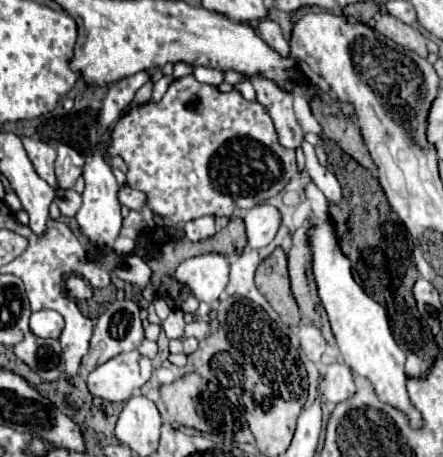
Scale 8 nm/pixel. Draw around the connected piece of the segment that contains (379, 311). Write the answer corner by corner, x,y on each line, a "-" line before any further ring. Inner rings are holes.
329,224
313,226
309,230
309,244
313,250
313,274
319,288
319,298
329,314
331,330
335,334
343,360
351,366
355,374
365,376
373,384
375,394
381,402
387,402
393,408
401,410
413,430
423,428
423,416
417,412
417,408
413,408
407,394
405,352
397,346
391,334
385,308
369,298
363,288
353,280
349,258
343,252
335,250
335,232

